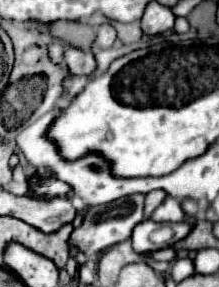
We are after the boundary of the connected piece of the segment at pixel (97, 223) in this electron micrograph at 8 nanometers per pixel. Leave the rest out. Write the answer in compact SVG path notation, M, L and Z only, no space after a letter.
M144 194L124 196L122 200L114 200L114 204L100 204L90 206L82 214L82 224L76 226L68 238L68 244L78 248L84 254L102 254L104 248L110 248L114 244L126 242L132 236L134 226L144 222Z

